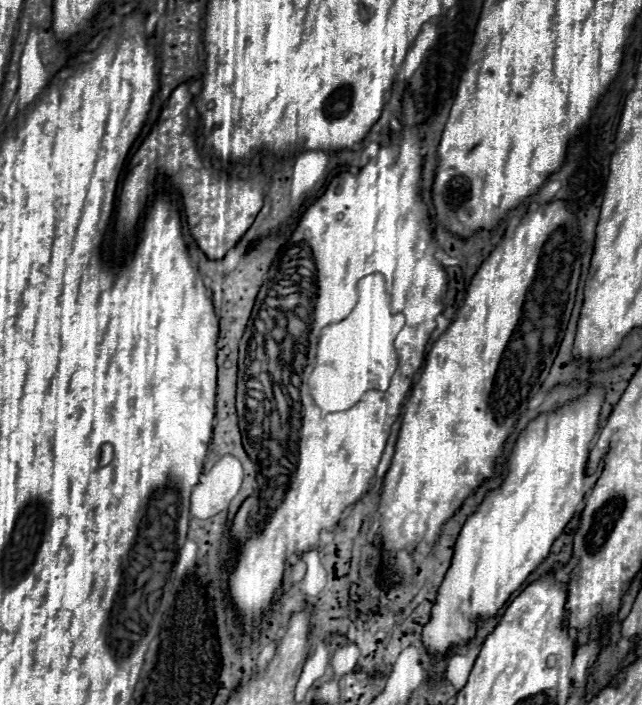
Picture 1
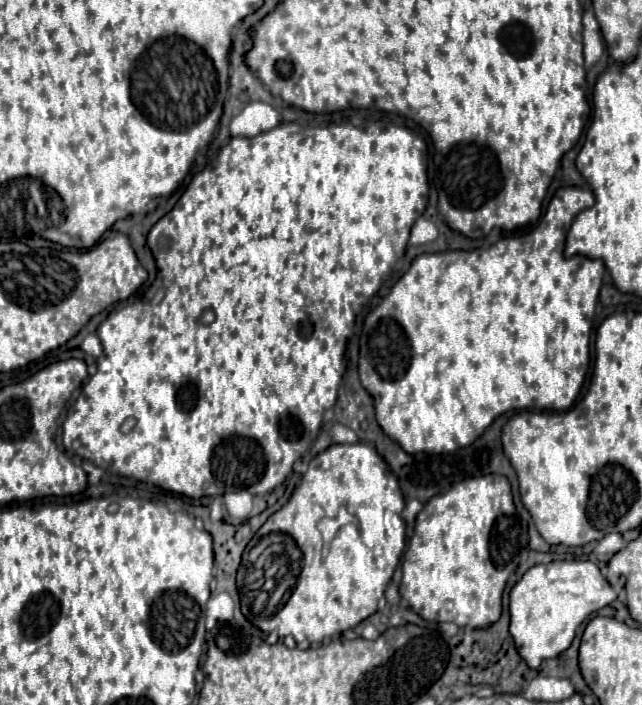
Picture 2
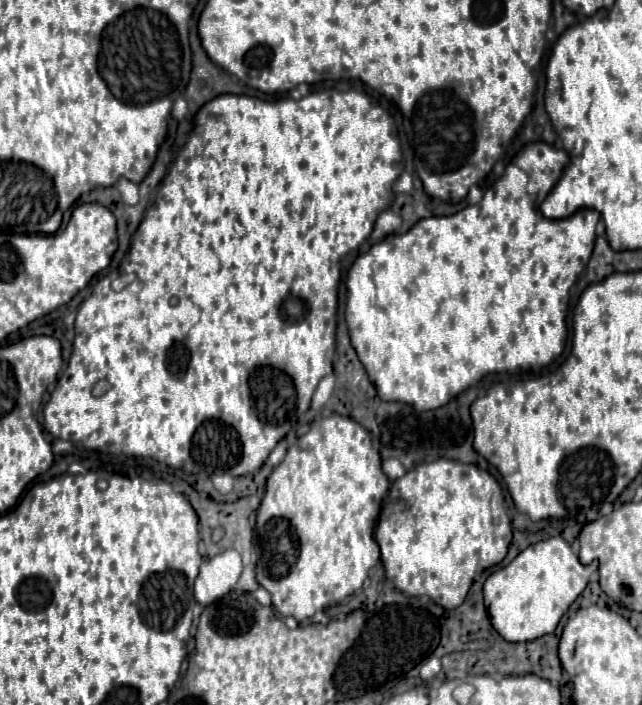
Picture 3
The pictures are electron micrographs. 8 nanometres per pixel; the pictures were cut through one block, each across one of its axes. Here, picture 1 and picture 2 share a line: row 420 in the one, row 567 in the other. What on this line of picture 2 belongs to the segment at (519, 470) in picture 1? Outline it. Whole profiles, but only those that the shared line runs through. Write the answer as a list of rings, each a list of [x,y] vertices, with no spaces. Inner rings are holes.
[[[558,560],[532,566],[510,590],[510,634],[516,650],[530,668],[538,668],[542,660],[558,656],[572,644],[576,628],[592,612],[614,602],[625,583],[626,578],[621,577],[617,585],[608,584],[594,562]]]

